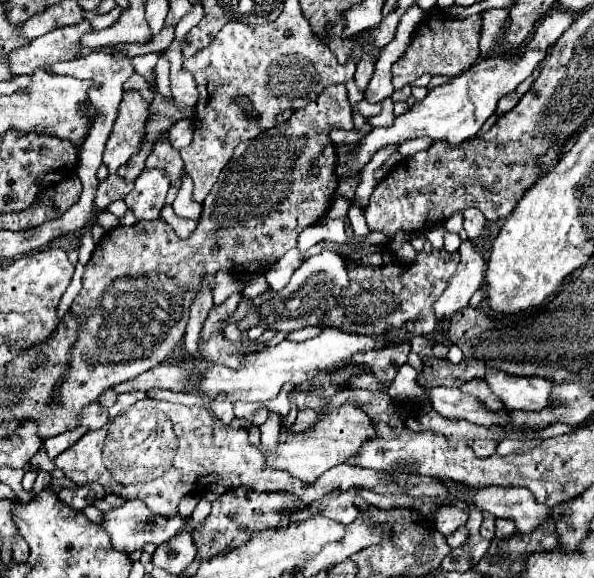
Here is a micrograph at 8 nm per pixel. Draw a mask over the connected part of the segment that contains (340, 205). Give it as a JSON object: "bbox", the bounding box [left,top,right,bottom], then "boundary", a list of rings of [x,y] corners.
{"bbox":[326,197,350,221],"boundary":[[[338,197],[338,199],[334,199],[334,203],[330,205],[326,217],[346,221],[346,219],[348,219],[348,209],[350,209],[350,203],[348,203],[344,197]]]}

